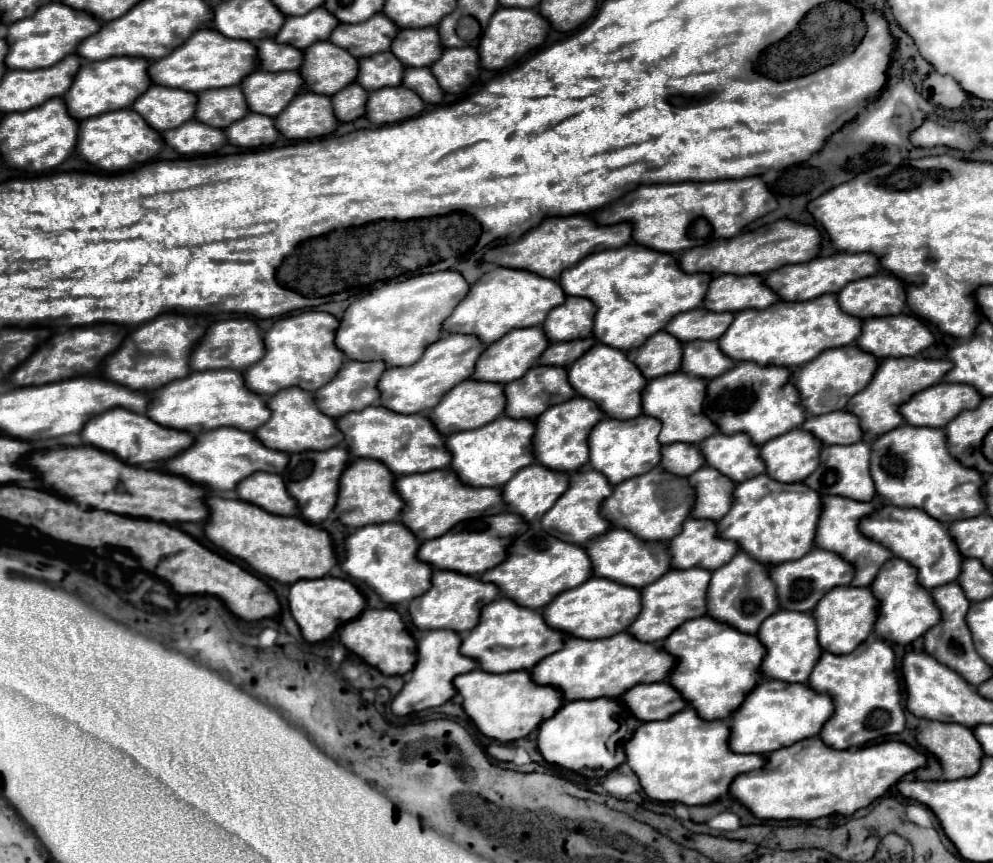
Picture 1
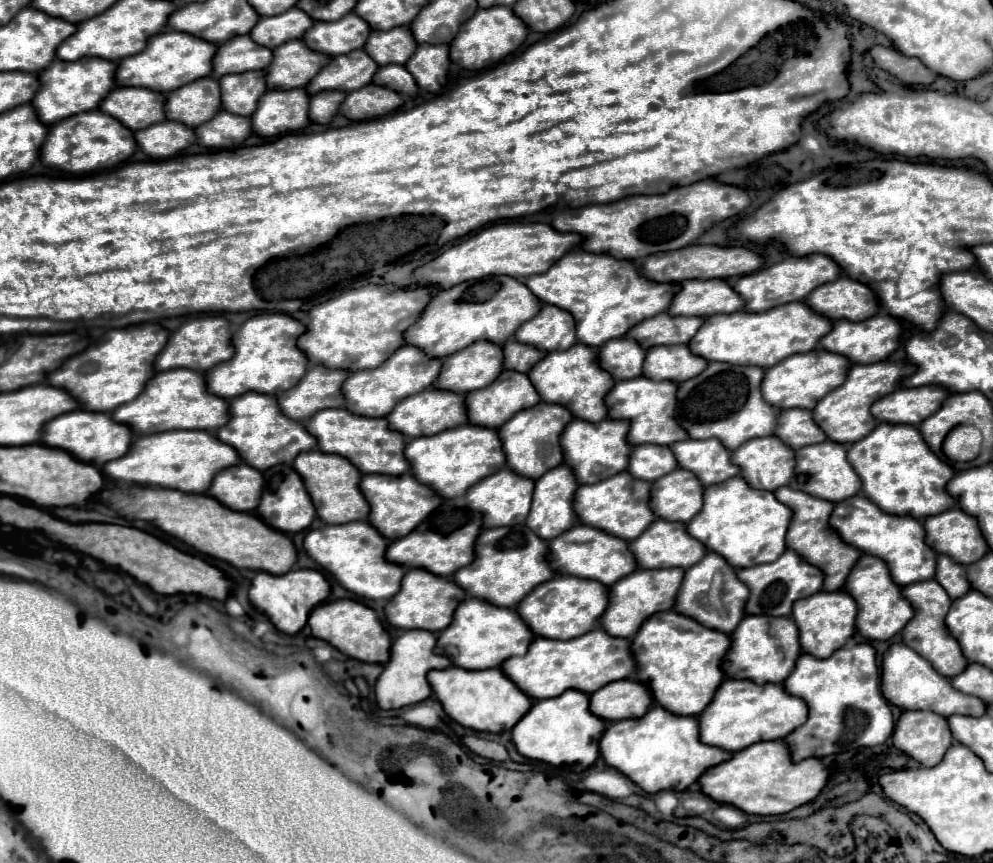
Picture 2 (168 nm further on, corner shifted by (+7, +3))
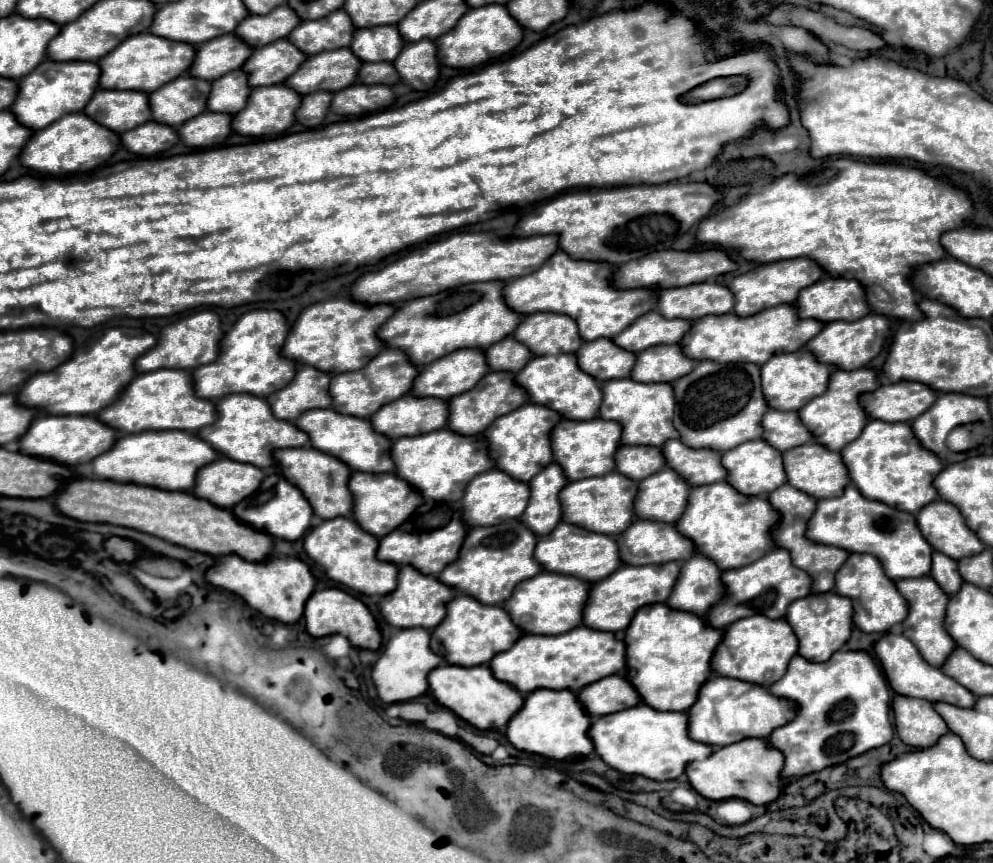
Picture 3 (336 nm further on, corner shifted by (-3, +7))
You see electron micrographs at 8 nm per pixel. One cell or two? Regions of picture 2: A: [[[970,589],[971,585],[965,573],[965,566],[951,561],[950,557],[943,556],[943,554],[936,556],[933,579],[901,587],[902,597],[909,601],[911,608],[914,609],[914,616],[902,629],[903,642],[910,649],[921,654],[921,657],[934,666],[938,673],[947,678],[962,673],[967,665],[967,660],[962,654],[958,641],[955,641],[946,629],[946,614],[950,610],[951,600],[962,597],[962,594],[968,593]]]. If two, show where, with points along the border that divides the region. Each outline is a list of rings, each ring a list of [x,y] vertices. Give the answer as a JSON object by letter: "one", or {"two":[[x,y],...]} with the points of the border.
{"A":{"two":[[933,579],[943,589],[951,599]]}}

